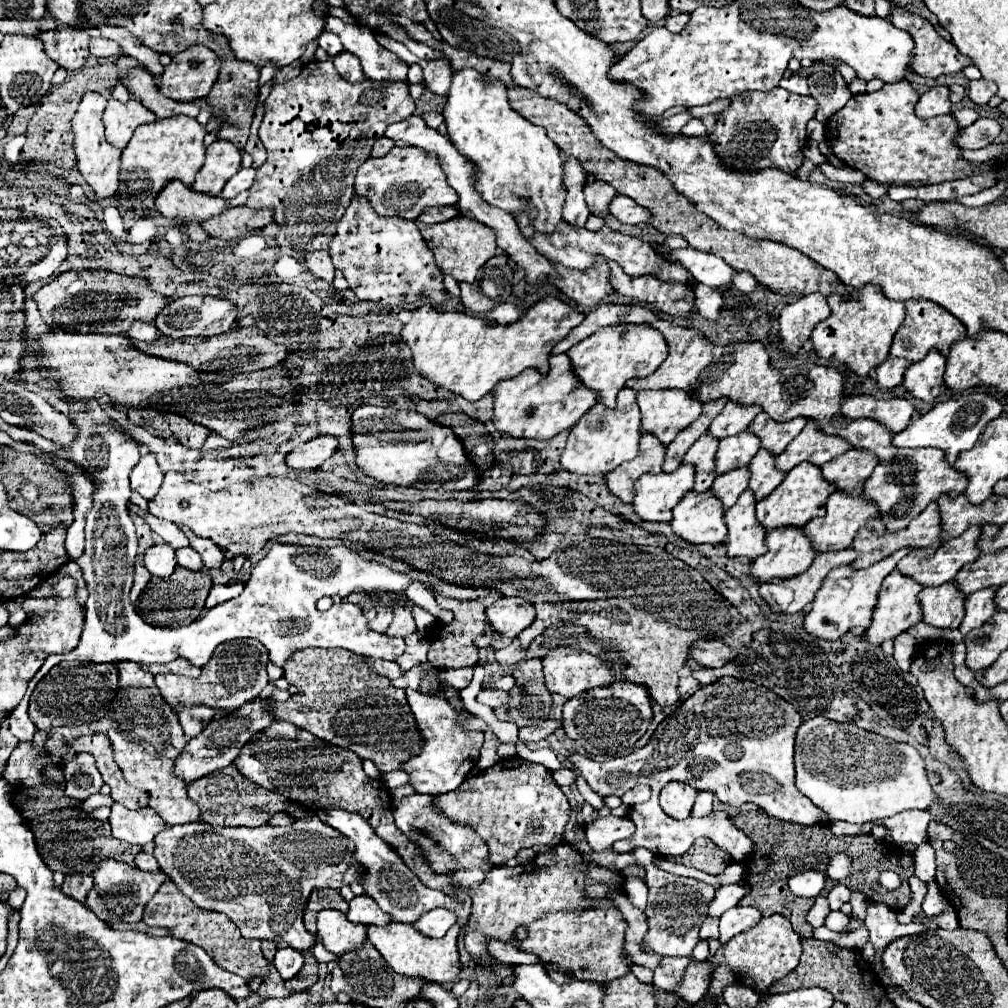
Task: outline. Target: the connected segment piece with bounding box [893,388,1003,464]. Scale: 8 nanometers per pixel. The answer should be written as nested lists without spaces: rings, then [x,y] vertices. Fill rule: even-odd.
[[[971,388],[971,390],[965,390],[953,398],[947,398],[943,402],[935,404],[919,420],[913,420],[903,432],[895,434],[893,444],[897,448],[919,448],[919,446],[941,448],[947,456],[947,462],[953,464],[963,450],[969,450],[975,446],[975,442],[979,440],[987,422],[997,418],[1001,412],[1003,412],[1003,404],[991,392]]]

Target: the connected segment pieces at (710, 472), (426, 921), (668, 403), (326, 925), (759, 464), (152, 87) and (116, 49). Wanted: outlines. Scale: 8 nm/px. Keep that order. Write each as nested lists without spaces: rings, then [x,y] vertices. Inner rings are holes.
[[[703,434],[683,456],[685,464],[693,464],[697,468],[695,474],[695,492],[705,492],[711,488],[715,480],[715,454],[717,454],[719,440],[711,434]]]
[[[435,908],[427,914],[423,914],[417,922],[415,922],[415,928],[425,934],[425,936],[431,936],[431,938],[441,938],[447,934],[447,930],[457,922],[457,914],[451,912],[451,910],[445,910],[445,908]]]
[[[639,390],[643,432],[655,434],[665,446],[701,414],[703,404],[685,390]]]
[[[321,910],[317,916],[317,938],[323,946],[341,956],[343,952],[359,948],[359,942],[367,938],[365,926],[349,922],[339,910]]]
[[[761,448],[753,460],[749,462],[749,468],[751,468],[751,480],[749,480],[749,488],[755,492],[757,500],[765,498],[769,492],[773,492],[781,482],[783,478],[787,476],[787,472],[781,472],[777,466],[775,466],[775,460],[777,456],[773,456],[769,450]]]
[[[141,66],[127,70],[125,76],[119,78],[119,82],[129,90],[129,94],[137,96],[151,112],[155,112],[157,118],[169,118],[169,116],[177,116],[177,114],[195,118],[199,114],[199,108],[195,104],[179,102],[179,100],[171,100],[171,98],[163,96],[153,80],[155,78],[151,76],[151,72]]]
[[[93,38],[89,52],[91,52],[91,56],[97,56],[97,58],[123,56],[123,48],[117,42],[107,40],[107,38]]]

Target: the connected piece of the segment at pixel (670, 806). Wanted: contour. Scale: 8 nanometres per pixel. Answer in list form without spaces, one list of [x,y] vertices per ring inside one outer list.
[[[669,782],[661,790],[661,808],[669,816],[673,816],[677,820],[683,820],[683,818],[687,818],[691,814],[695,798],[697,798],[697,790],[691,788],[689,784]]]

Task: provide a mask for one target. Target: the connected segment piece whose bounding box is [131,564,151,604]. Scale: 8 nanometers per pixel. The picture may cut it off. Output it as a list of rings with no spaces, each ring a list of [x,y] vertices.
[[[137,564],[137,566],[135,566],[135,582],[133,582],[133,588],[131,588],[131,602],[133,602],[133,604],[137,602],[141,590],[147,586],[149,578],[151,578],[151,574],[147,572],[147,568],[145,568],[143,564]]]

